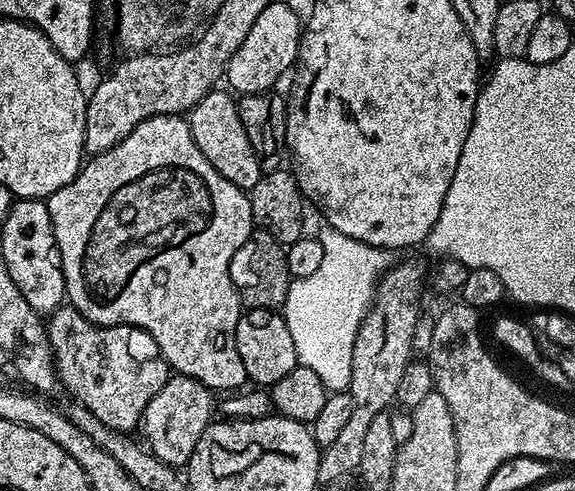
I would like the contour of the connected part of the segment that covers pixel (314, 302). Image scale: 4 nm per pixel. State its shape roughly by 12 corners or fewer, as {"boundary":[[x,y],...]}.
{"boundary":[[325,225],[283,314],[300,366],[348,391],[390,252]]}

